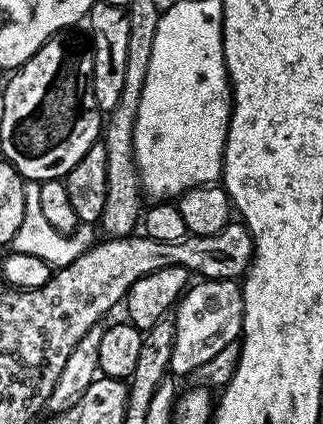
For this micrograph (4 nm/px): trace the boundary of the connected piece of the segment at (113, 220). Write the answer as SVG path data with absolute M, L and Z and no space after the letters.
M124 79L124 90L121 91L121 97L117 102L117 105L106 114L105 124L101 129L101 144L105 147L105 151L109 155L109 171L107 172L107 198L105 199L105 211L103 212L103 220L101 222L102 228L105 227L106 231L111 235L127 235L132 232L131 229L140 224L141 221L141 208L139 209L139 197L141 198L141 186L139 184L139 168L135 165L135 148L133 147L133 127L135 126L135 120L137 119L137 107L141 101L141 91L143 90L143 85L141 83L135 83L135 79Z

